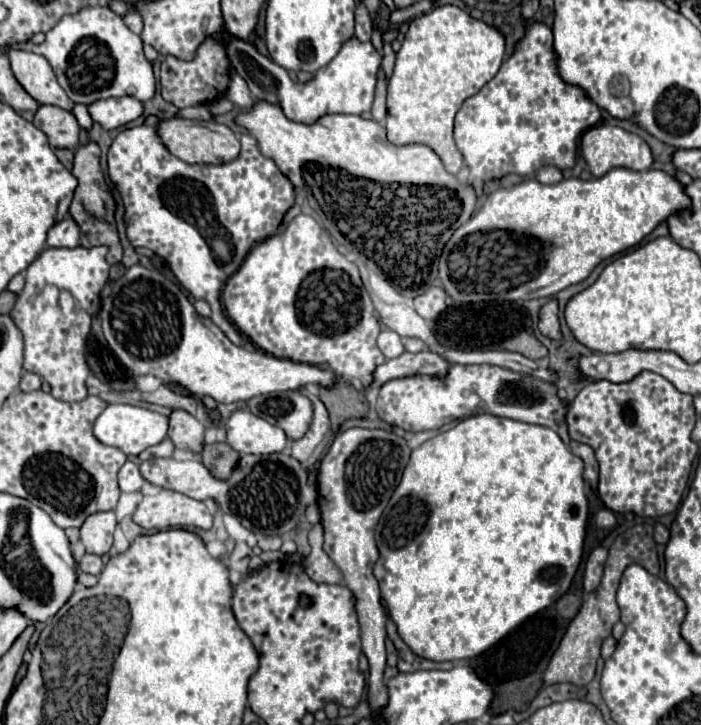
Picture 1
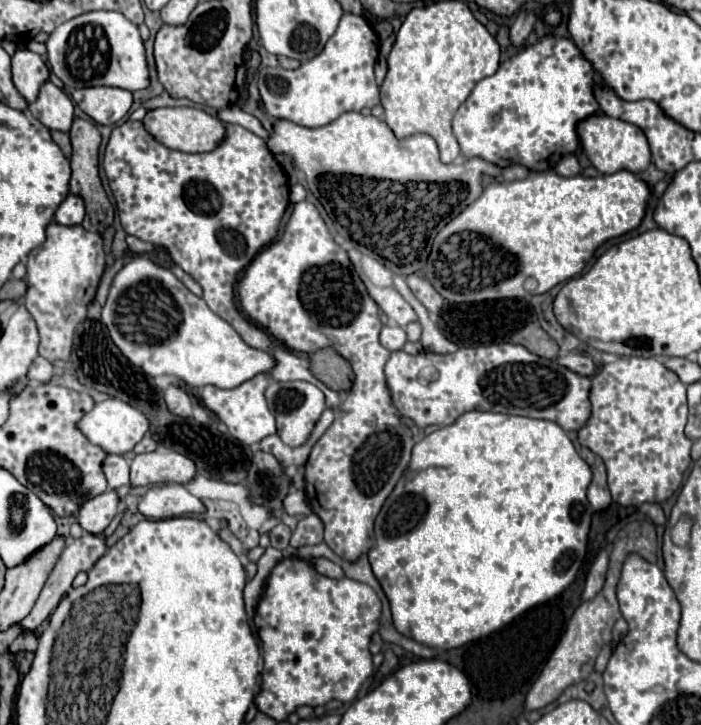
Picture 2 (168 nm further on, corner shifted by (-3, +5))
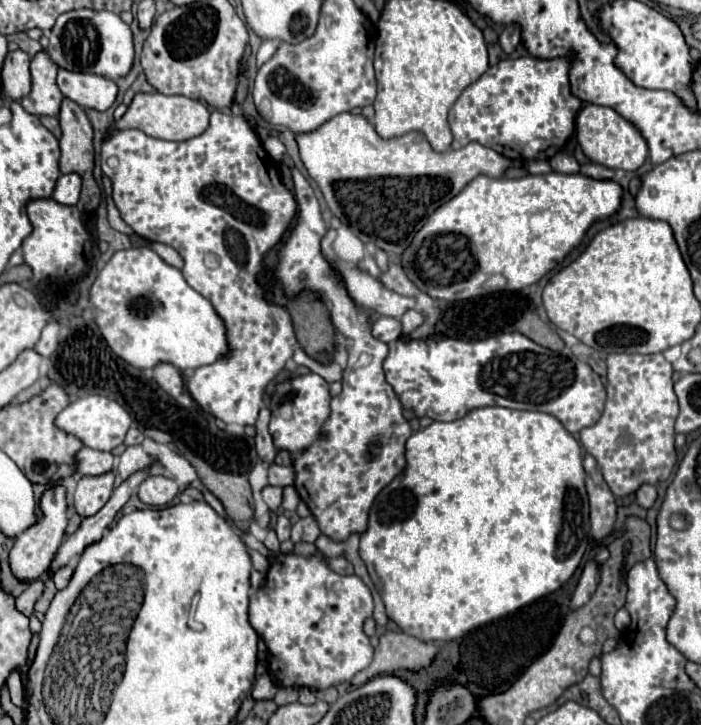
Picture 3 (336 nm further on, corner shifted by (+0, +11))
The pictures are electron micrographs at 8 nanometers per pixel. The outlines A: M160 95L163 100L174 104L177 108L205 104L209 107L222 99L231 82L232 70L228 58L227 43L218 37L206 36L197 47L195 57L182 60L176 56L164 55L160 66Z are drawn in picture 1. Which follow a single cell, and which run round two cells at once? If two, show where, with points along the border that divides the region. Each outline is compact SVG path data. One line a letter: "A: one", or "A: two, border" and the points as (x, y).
A: one

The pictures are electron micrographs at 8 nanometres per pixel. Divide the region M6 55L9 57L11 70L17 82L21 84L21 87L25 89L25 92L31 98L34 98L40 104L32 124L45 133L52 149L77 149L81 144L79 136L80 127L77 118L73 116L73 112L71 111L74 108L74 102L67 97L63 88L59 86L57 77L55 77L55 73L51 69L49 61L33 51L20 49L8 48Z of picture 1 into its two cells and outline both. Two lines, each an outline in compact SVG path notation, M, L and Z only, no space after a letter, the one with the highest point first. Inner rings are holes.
M10 48L6 55L9 57L15 79L36 102L40 105L59 106L64 110L74 108L74 102L59 86L57 77L45 57L33 51Z
M50 104L39 105L32 124L45 133L52 149L75 150L81 144L80 127L71 110L64 110Z

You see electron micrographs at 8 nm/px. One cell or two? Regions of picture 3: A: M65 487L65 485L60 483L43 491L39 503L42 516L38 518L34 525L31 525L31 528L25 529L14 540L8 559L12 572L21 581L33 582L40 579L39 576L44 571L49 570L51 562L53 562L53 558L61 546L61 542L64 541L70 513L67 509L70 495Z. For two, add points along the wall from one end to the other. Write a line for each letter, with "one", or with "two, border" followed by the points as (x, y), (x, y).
A: one

